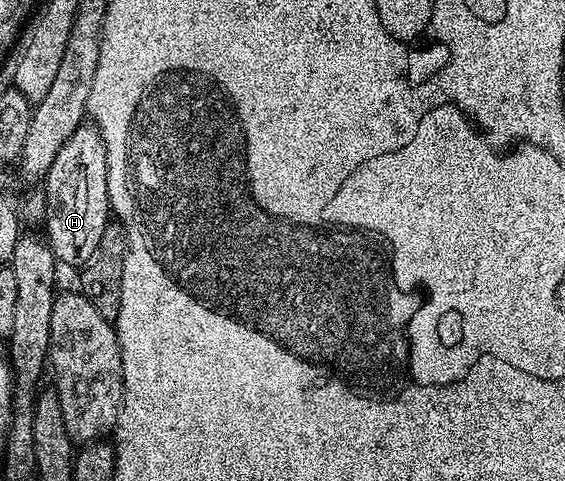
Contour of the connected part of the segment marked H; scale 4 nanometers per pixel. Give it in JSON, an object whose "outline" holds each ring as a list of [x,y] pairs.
{"outline":[[[85,122],[78,130],[74,130],[74,134],[70,134],[66,146],[62,146],[62,150],[58,150],[58,158],[54,158],[44,180],[46,212],[42,228],[48,231],[46,233],[48,245],[61,265],[83,266],[90,258],[90,254],[94,254],[98,241],[102,238],[102,230],[106,230],[106,226],[110,223],[110,205],[108,203],[108,187],[106,186],[107,173],[106,146],[100,139],[100,129],[91,122]]]}

